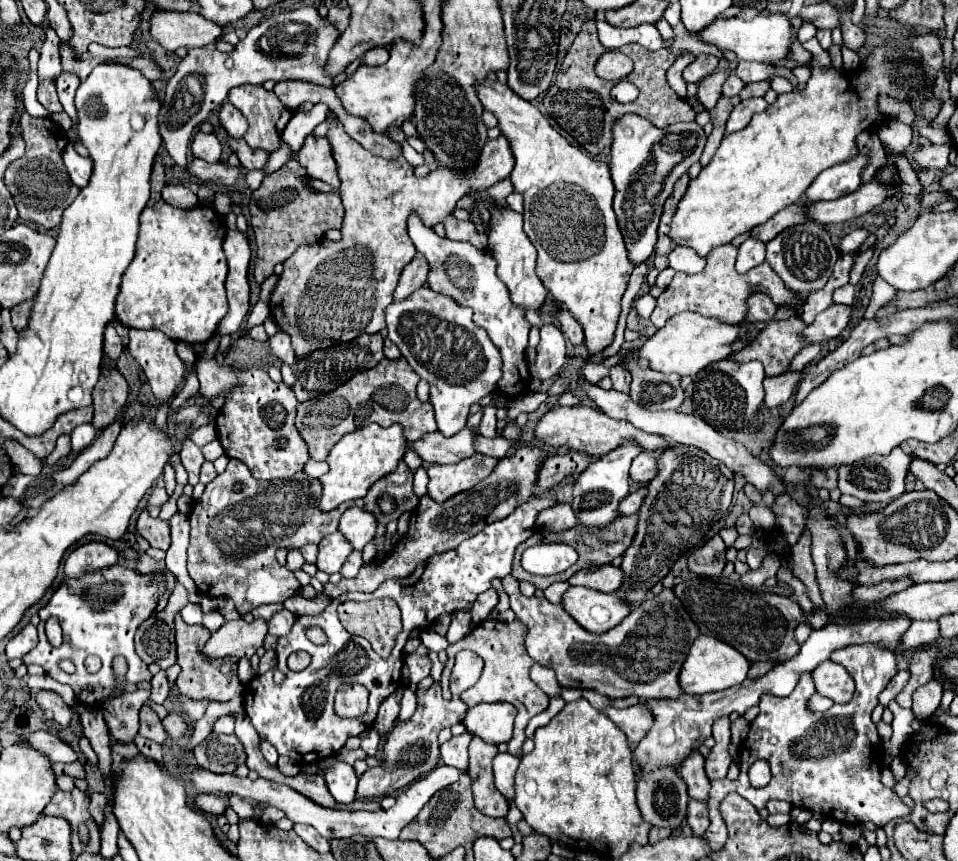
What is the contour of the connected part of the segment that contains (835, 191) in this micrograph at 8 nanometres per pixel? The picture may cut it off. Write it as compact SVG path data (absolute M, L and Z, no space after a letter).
M856 154L848 162L840 162L824 170L806 190L806 196L814 202L836 200L854 192L862 184L862 170L868 166L870 158L866 154Z

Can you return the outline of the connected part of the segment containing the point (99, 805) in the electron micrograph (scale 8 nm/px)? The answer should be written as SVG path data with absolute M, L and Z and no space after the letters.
M98 792L90 794L90 808L88 808L88 810L90 810L92 818L96 820L96 824L104 822L104 814L102 814L104 802L106 802L106 794L98 794Z

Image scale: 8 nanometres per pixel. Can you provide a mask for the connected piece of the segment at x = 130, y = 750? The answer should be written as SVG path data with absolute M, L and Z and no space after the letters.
M112 740L111 748L113 749L112 752L114 754L129 760L140 755L140 751L133 742L130 744L121 745L118 744L118 742L114 742L114 740Z

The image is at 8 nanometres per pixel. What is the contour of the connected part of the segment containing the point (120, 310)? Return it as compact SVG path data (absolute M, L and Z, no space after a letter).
M164 200L146 206L140 214L136 256L116 298L116 318L126 328L160 330L174 342L208 342L228 310L224 290L228 266L222 250L228 228L222 226L222 216L208 206L180 210Z

